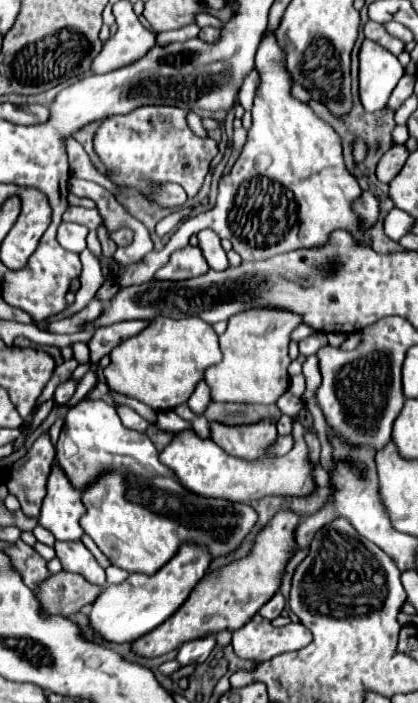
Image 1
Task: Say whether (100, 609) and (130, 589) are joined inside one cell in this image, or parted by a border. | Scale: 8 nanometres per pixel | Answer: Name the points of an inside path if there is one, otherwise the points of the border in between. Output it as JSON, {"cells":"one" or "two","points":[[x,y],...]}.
{"cells":"one","points":[[116,603]]}

